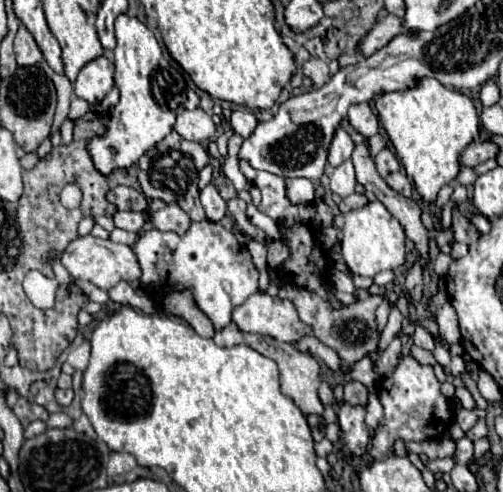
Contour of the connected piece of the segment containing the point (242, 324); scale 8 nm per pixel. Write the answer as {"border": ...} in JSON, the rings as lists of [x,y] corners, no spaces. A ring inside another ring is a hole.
{"border":[[[265,292],[249,296],[233,310],[233,322],[243,332],[265,334],[281,342],[299,342],[303,336],[313,336],[313,328],[301,322],[289,300],[271,298]]]}

